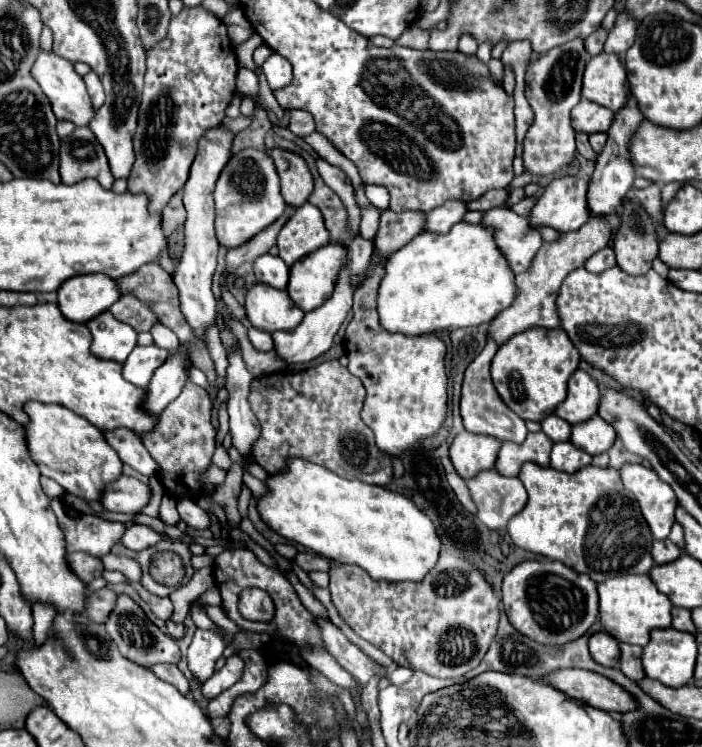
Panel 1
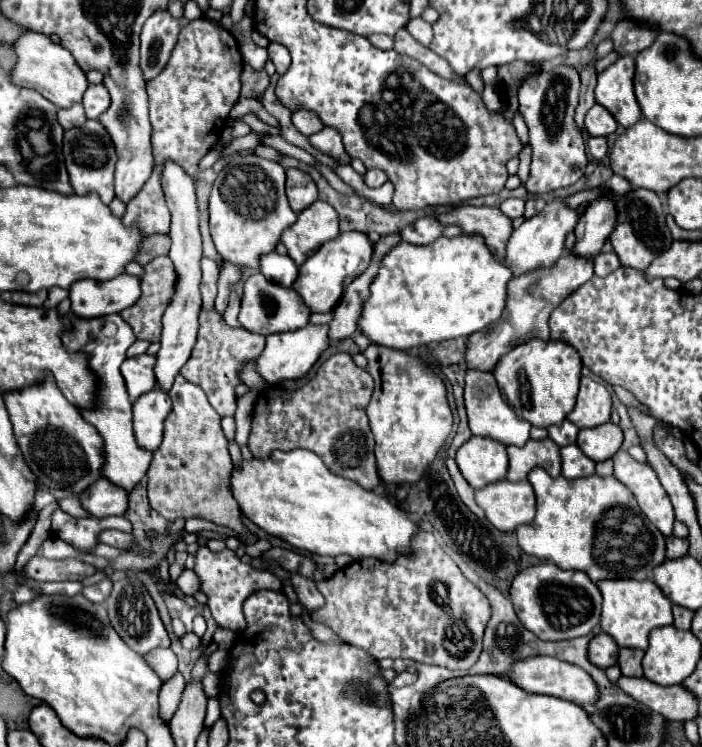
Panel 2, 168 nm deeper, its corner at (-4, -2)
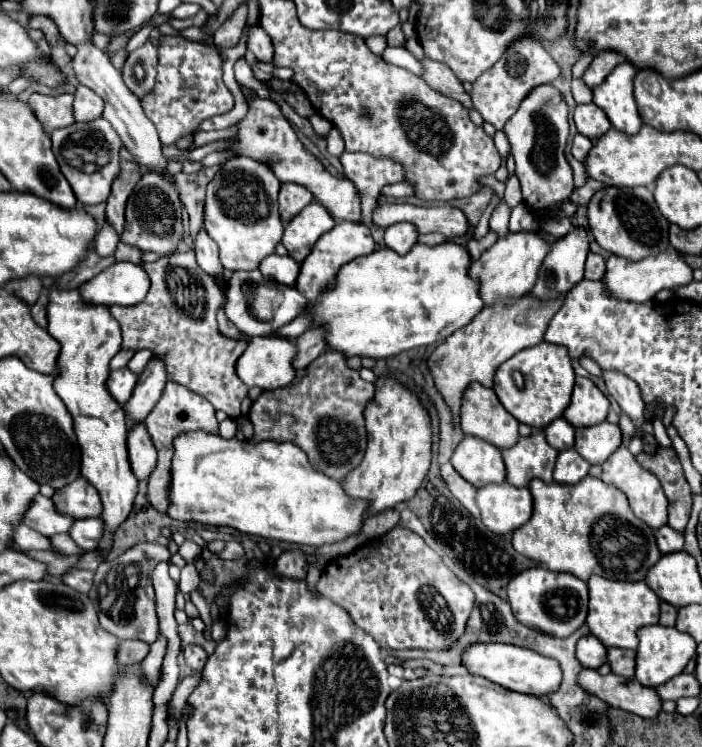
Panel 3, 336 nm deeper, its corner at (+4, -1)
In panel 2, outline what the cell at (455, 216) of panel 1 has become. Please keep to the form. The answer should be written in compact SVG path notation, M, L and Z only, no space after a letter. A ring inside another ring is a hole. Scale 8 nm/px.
M425 216L415 220L407 228L403 228L401 236L403 236L403 242L409 242L415 246L427 246L433 240L437 240L441 232L443 232L443 226L433 216Z

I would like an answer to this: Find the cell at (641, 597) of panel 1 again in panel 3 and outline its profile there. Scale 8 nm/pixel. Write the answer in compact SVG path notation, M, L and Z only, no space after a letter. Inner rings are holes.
M599 575L589 577L589 617L591 633L607 647L637 649L637 629L659 623L659 597L645 581L611 581Z

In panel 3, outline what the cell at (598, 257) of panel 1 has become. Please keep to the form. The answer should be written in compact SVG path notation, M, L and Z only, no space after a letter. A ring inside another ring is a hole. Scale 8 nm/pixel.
M589 253L585 263L585 279L601 279L605 275L605 259L601 255Z

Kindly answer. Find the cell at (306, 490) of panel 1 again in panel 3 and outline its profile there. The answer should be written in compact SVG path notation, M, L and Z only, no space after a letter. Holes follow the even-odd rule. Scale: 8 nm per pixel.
M205 431L175 439L171 507L167 511L171 519L227 525L241 533L319 549L359 535L367 509L367 501L349 497L339 481L315 471L307 455L293 443L249 445Z

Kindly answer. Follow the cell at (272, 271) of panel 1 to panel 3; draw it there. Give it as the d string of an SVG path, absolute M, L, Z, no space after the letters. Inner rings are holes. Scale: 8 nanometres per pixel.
M273 253L261 261L259 271L267 279L275 279L277 283L283 283L283 285L293 285L297 279L297 273L299 273L299 265L289 255L281 257L281 255Z

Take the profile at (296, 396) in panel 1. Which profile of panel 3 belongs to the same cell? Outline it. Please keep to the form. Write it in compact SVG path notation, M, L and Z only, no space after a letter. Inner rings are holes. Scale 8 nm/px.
M325 351L311 365L299 385L265 391L253 401L249 421L253 423L253 437L249 443L261 441L291 441L301 447L311 465L331 479L345 481L345 477L359 465L365 453L367 433L363 421L363 407L373 397L373 383L367 383L359 373L347 367L345 357L337 351Z

